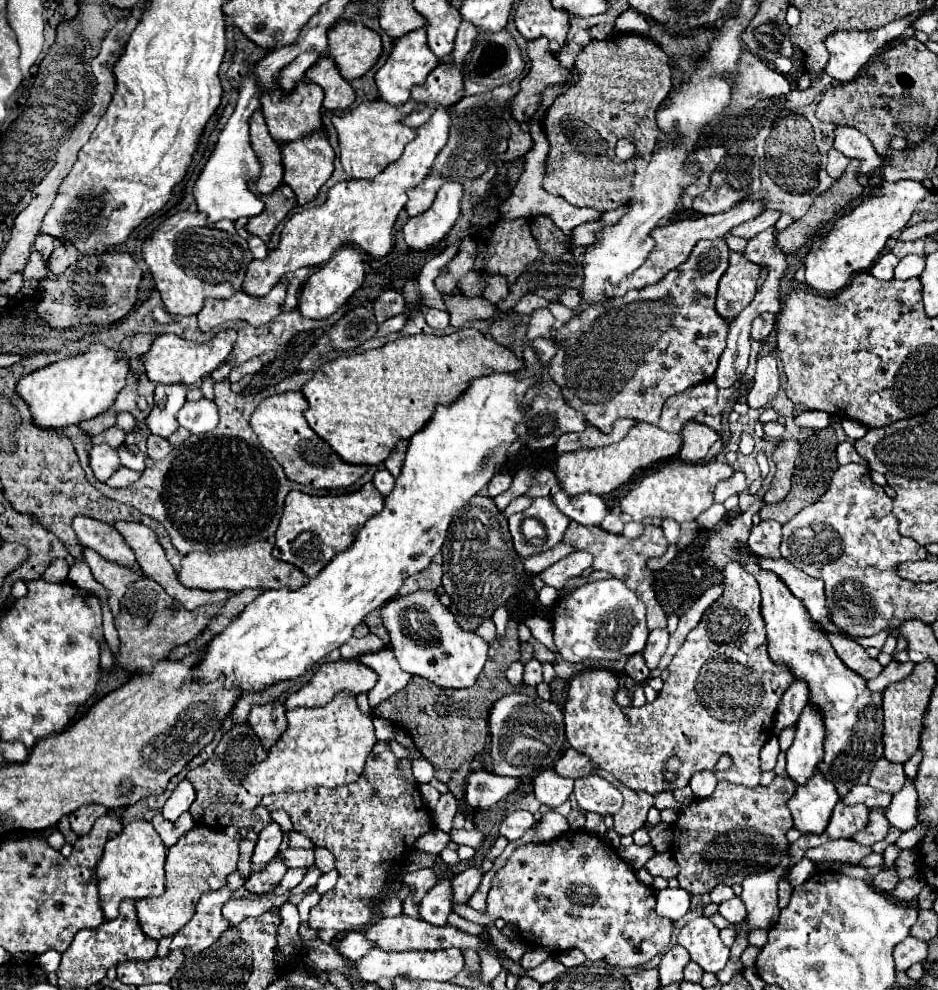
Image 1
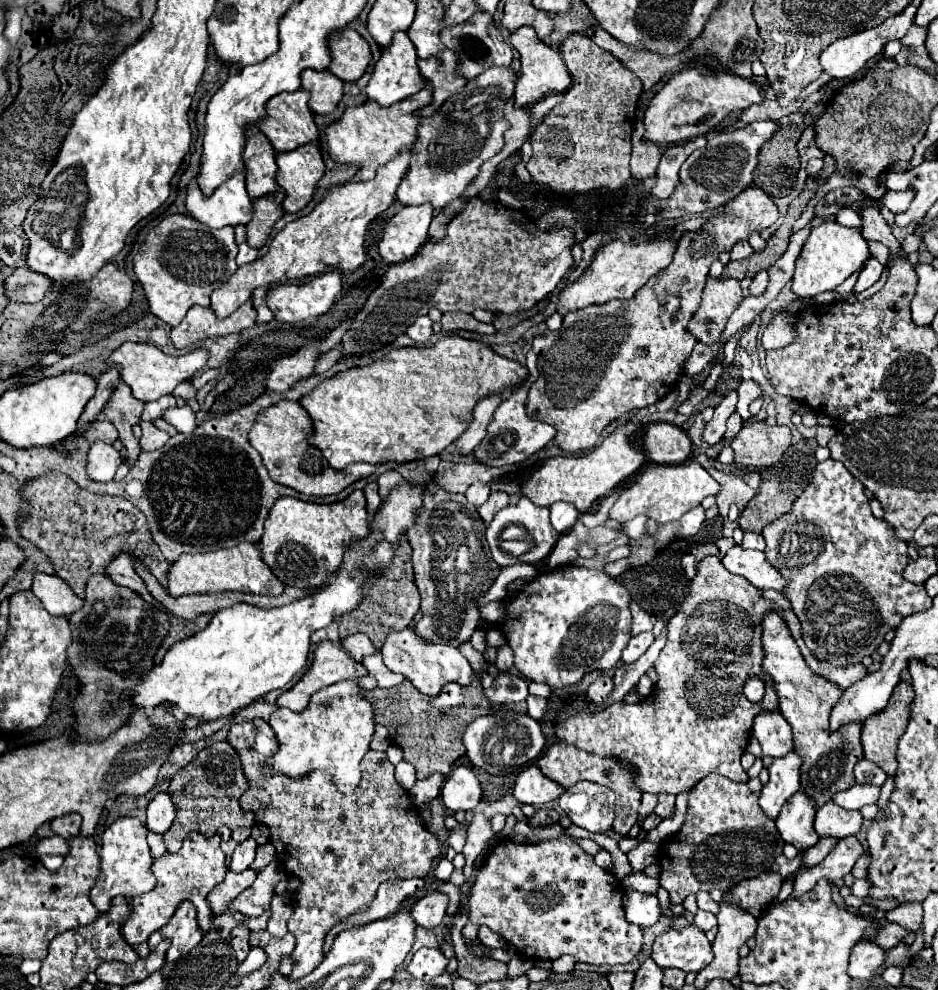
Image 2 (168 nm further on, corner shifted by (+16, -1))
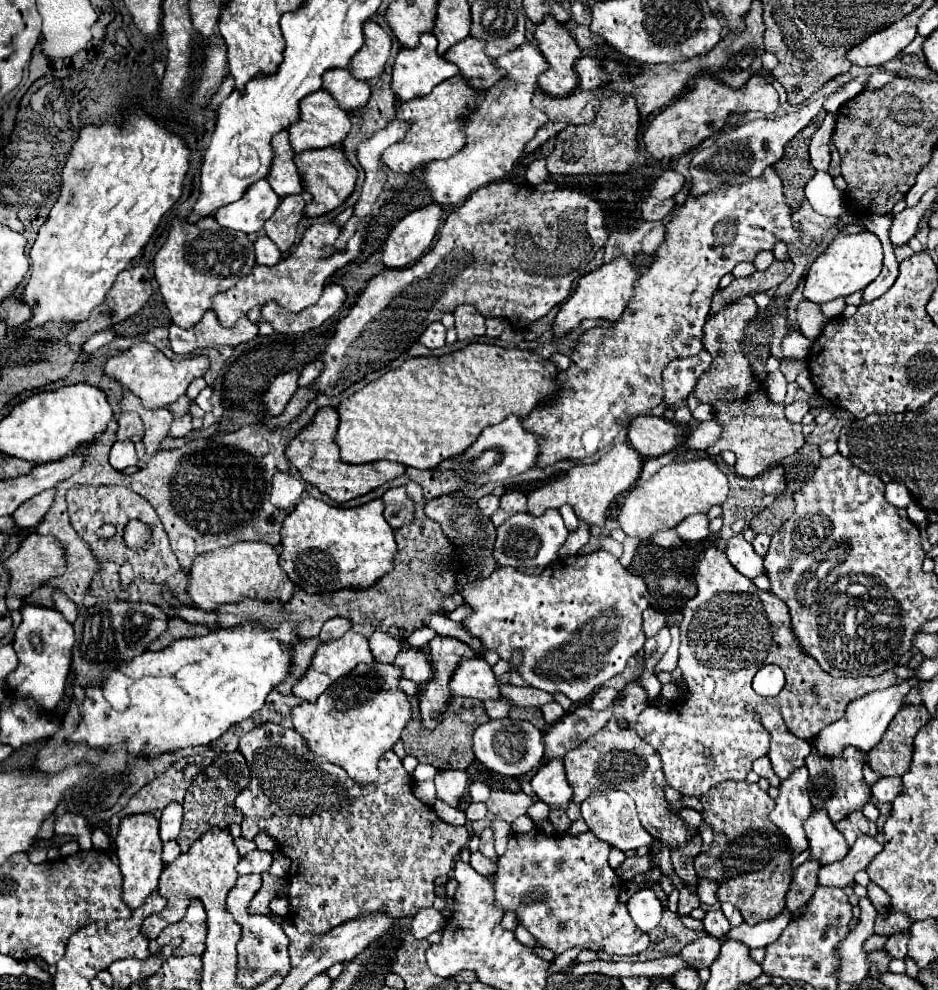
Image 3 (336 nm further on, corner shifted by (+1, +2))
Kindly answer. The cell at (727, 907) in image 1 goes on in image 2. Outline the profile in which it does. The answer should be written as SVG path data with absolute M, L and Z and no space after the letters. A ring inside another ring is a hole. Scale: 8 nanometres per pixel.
M698 910L696 916L694 916L694 924L696 924L700 930L710 930L710 928L714 928L714 926L718 924L718 920L716 920L716 914Z

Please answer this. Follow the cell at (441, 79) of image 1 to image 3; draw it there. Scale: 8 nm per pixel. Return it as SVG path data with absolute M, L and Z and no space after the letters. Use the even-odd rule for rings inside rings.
M467 37L455 43L445 53L445 59L455 63L461 69L461 75L479 89L489 89L499 81L499 77L503 77L503 69L495 67L493 59L487 57L485 41L477 37Z

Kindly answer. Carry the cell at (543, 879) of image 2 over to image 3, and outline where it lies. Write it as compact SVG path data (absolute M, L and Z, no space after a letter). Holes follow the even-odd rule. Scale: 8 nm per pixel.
M531 829L529 833L513 833L507 845L507 853L499 857L499 871L495 875L495 903L501 909L513 909L519 923L547 949L561 955L571 947L589 947L589 943L601 945L603 951L615 955L637 955L647 951L649 937L643 933L627 913L627 907L619 903L621 879L609 867L607 857L613 847L595 837L591 831L577 837L571 835L547 835L541 829Z

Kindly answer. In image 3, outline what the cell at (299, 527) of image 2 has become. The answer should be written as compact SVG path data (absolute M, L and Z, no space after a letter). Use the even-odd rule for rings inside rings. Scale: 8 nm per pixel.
M307 497L297 503L295 511L287 515L281 529L281 559L279 565L289 575L289 579L307 593L333 593L339 589L367 589L375 585L385 573L389 573L393 565L393 557L397 553L397 543L393 537L393 529L383 519L383 501L375 499L357 509L339 509L331 507L325 501Z

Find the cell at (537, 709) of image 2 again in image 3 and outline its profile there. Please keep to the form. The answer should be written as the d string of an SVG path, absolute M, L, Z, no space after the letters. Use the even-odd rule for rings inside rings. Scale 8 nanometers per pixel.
M551 701L551 703L543 705L543 707L541 707L541 713L543 713L543 719L545 719L545 723L549 723L549 725L557 723L557 721L559 721L559 719L565 715L563 707L561 707L559 703L555 703L555 701Z

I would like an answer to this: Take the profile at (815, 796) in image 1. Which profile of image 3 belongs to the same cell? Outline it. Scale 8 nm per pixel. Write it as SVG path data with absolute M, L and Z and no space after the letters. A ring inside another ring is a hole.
M813 811L803 827L809 839L809 859L819 861L821 865L831 865L849 853L845 837L823 811Z

